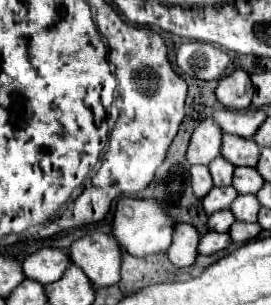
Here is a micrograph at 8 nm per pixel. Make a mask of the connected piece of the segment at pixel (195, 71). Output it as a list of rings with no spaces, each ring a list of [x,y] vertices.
[[[186,42],[176,54],[178,68],[186,76],[200,80],[214,80],[222,76],[228,62],[230,58],[222,48],[206,42]]]

